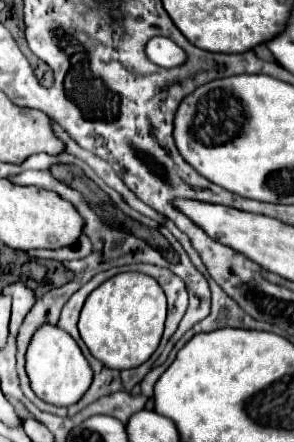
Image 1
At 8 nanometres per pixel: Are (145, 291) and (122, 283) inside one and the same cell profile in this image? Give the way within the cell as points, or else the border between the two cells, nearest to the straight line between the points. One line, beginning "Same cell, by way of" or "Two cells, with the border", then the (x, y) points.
Same cell, by way of (134, 279)

